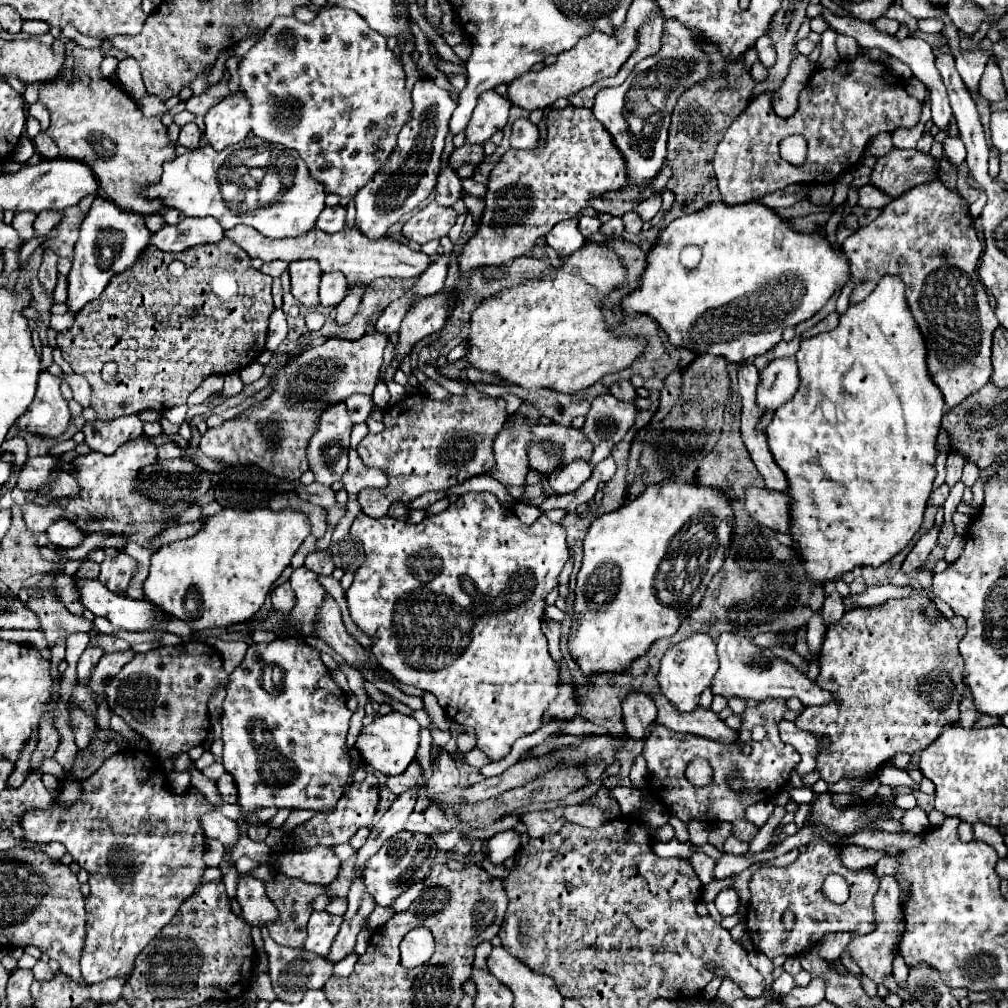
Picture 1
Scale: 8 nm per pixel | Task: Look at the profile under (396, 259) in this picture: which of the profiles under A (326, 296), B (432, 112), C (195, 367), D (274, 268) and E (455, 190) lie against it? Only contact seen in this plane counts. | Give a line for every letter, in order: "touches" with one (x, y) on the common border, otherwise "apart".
A: touches (340, 273)
B: touches (369, 237)
C: touches (238, 246)
D: touches (277, 259)
E: apart

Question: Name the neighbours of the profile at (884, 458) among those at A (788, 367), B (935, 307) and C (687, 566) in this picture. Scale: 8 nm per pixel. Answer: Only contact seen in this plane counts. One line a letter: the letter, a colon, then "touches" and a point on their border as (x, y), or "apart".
A: touches (798, 383)
B: touches (916, 327)
C: apart

